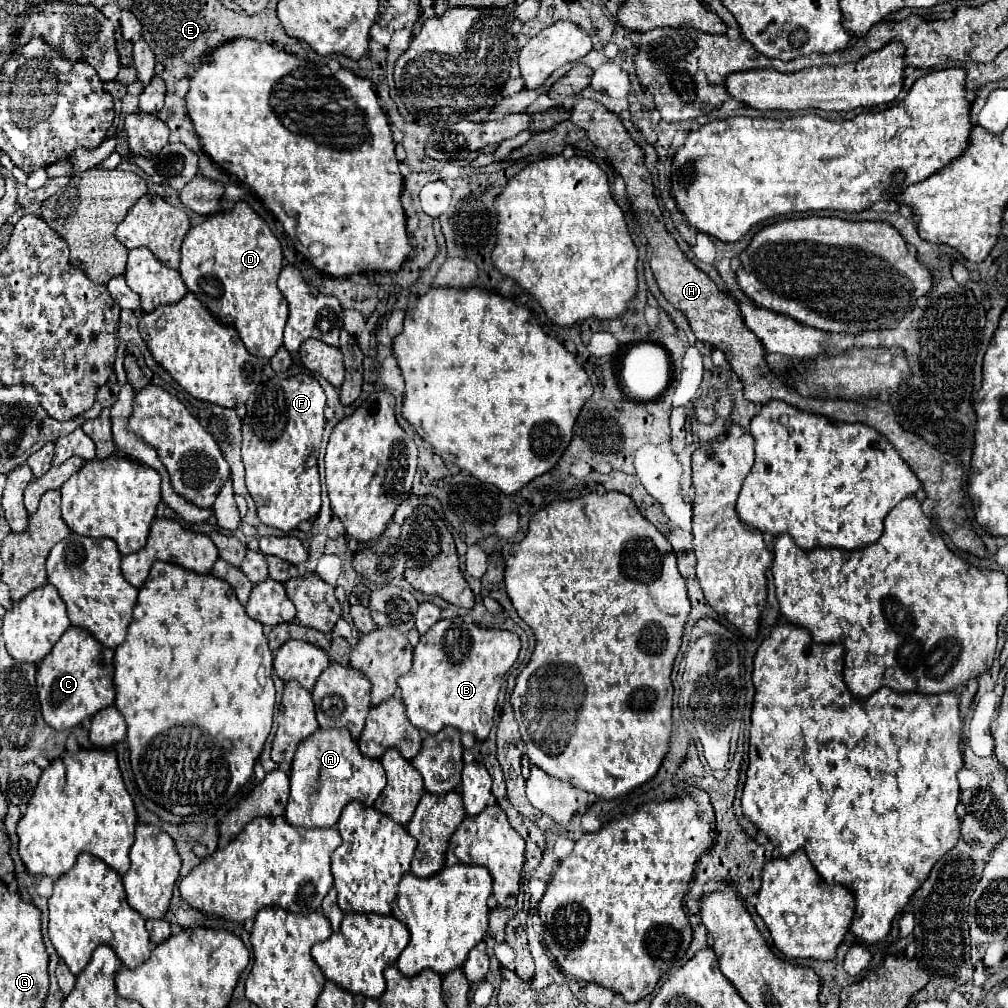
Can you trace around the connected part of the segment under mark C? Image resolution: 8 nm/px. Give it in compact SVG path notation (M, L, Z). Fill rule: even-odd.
M69 627L53 651L37 667L37 691L45 723L57 731L81 725L83 719L113 705L113 651L101 645L89 631Z

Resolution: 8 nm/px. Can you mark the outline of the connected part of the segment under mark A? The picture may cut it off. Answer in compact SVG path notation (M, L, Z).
M319 729L301 741L295 751L289 781L291 793L285 819L297 827L333 827L347 803L359 801L371 807L387 783L381 763L361 755L357 743L345 729Z

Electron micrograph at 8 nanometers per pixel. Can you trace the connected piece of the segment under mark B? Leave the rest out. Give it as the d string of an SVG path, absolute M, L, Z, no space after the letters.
M459 617L437 621L421 635L413 651L413 669L397 681L409 721L427 733L439 733L451 725L483 741L493 727L501 679L515 663L519 649L521 641L513 631L481 629Z

